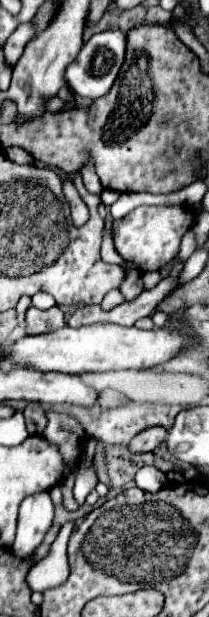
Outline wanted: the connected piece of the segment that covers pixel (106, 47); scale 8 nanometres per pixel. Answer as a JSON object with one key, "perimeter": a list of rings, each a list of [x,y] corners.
{"perimeter":[[[108,29],[102,33],[96,33],[78,53],[76,61],[68,65],[66,69],[66,81],[74,89],[76,95],[98,99],[110,91],[114,85],[114,79],[118,77],[118,71],[126,57],[126,33],[120,29]]]}

